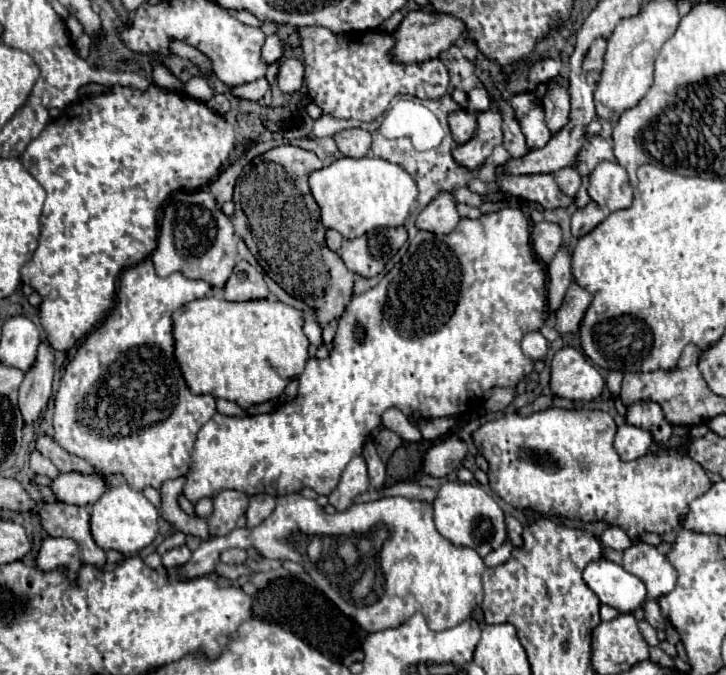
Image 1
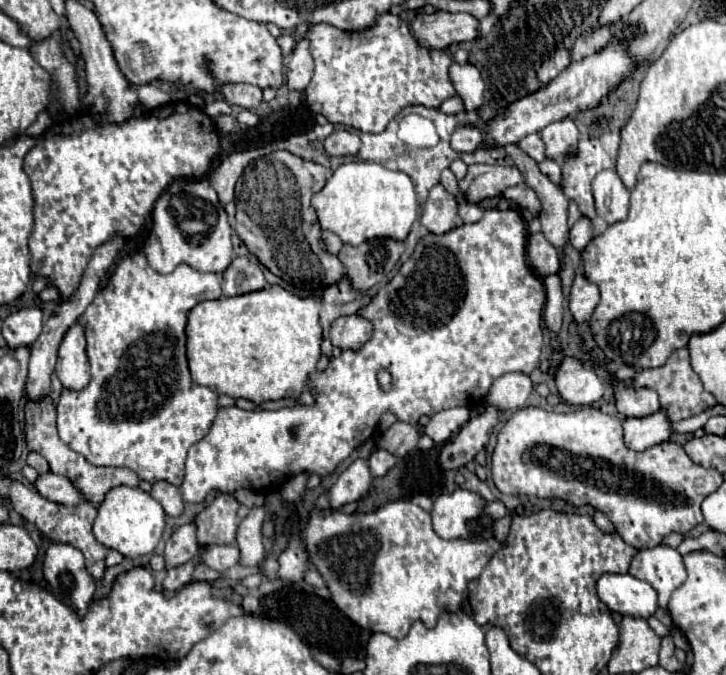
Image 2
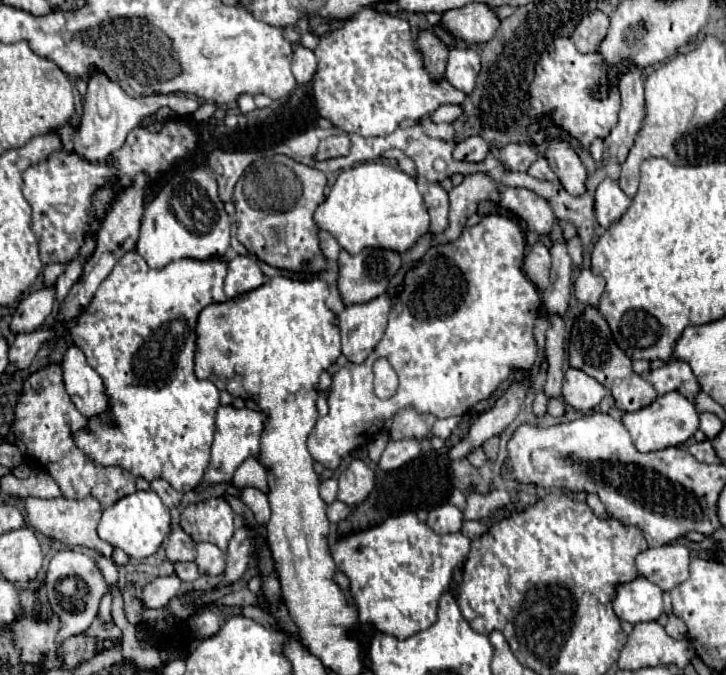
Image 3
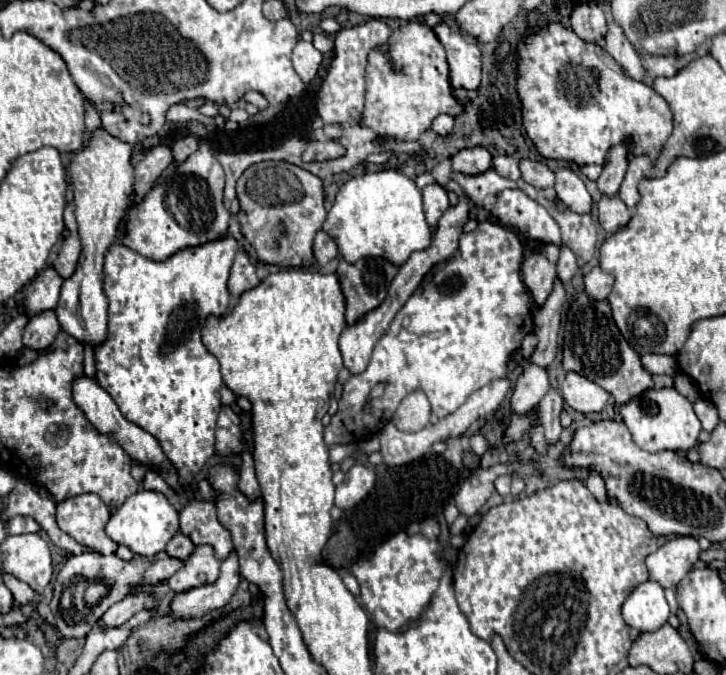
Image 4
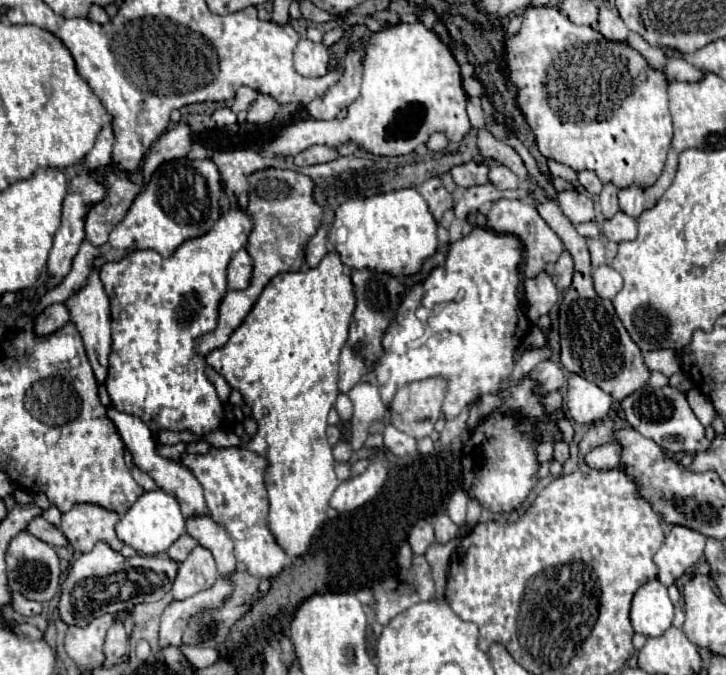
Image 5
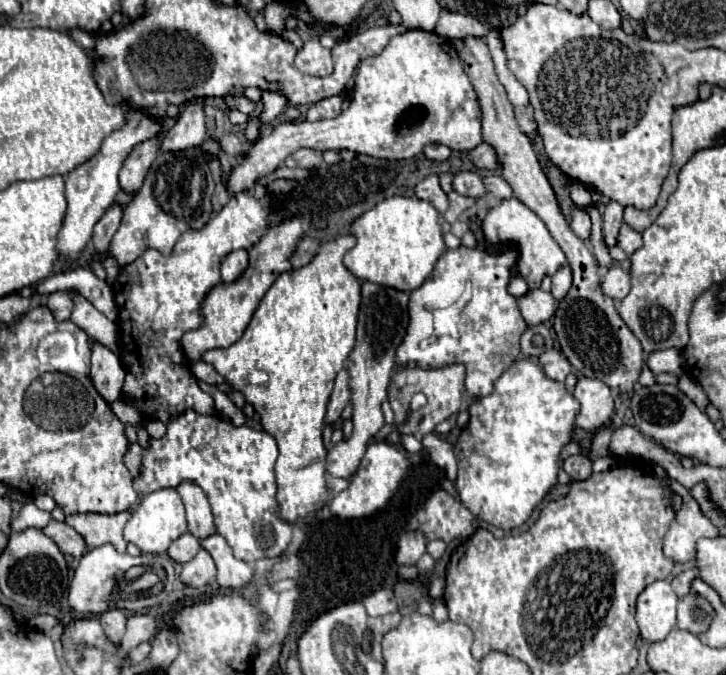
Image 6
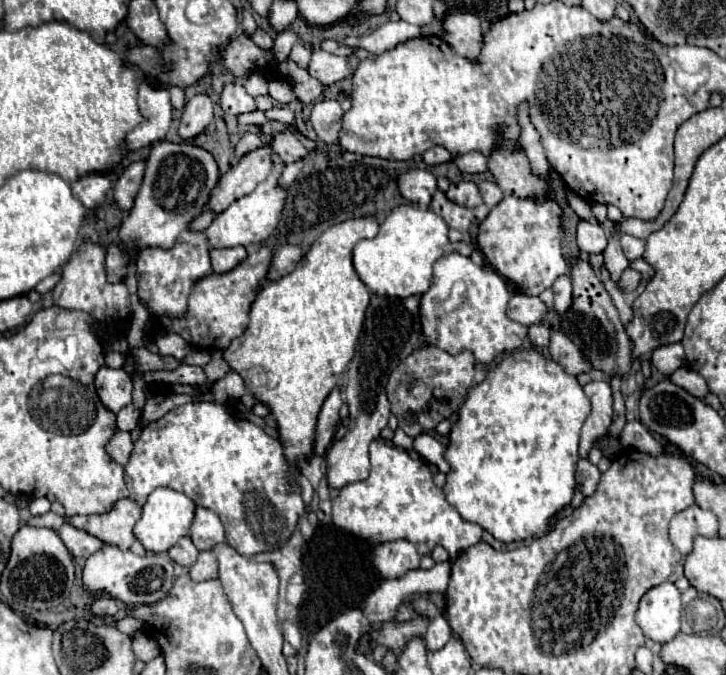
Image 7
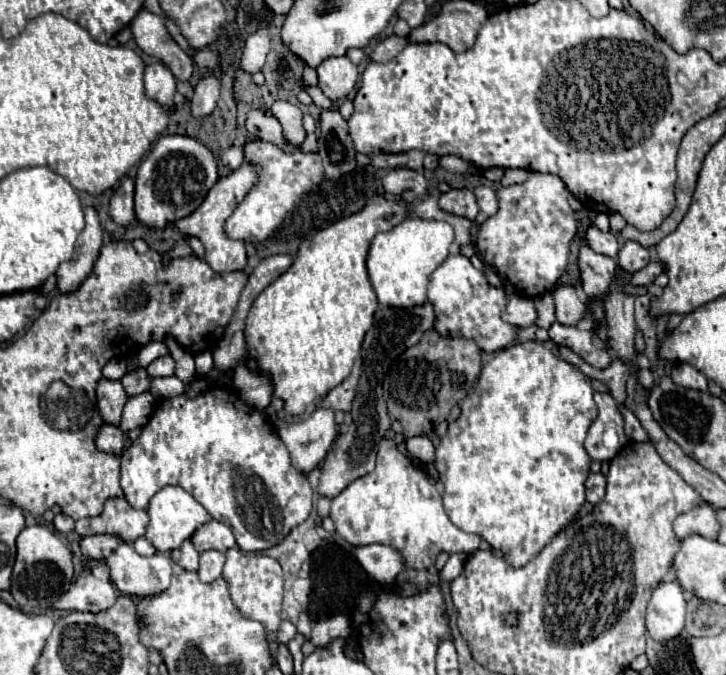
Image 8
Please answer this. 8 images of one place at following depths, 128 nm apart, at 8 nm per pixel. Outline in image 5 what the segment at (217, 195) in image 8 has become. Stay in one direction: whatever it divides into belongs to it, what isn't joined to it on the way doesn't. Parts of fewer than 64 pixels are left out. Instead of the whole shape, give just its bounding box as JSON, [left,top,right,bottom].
[228,24,472,290]

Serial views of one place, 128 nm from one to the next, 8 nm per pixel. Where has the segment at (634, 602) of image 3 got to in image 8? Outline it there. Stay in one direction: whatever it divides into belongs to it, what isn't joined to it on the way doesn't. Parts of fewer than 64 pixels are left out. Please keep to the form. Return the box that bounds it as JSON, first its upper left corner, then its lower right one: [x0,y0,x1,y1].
[646,582,686,642]

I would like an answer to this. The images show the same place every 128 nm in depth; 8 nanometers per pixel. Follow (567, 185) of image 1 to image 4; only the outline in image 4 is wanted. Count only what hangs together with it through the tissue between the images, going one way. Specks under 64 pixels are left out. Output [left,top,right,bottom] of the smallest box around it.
[520,160,554,188]

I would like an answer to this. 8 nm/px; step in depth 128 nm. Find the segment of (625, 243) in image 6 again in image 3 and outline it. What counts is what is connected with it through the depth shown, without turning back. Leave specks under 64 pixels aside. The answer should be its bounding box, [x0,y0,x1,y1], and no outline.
[596,178,630,228]

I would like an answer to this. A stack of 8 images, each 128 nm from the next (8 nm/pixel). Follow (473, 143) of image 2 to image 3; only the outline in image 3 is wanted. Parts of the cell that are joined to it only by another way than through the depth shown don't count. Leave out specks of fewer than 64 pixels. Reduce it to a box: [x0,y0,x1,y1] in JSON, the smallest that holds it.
[454,136,490,162]

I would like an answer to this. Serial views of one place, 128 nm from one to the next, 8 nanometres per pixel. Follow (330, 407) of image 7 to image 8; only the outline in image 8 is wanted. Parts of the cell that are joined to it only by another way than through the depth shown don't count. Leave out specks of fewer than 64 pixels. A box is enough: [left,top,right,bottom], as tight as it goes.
[274,408,336,474]

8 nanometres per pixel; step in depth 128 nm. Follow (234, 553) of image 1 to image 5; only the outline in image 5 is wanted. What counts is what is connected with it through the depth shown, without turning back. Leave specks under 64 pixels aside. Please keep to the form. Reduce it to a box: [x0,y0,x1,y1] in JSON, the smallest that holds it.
[172,546,218,600]

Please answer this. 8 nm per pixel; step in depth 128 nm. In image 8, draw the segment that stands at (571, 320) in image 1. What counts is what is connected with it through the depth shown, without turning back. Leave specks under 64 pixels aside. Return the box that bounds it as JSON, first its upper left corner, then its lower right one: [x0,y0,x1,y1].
[630,262,664,286]

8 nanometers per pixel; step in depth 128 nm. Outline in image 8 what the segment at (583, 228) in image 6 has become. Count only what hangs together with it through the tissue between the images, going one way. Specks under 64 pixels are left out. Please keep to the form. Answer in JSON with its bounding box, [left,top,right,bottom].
[584,226,620,258]

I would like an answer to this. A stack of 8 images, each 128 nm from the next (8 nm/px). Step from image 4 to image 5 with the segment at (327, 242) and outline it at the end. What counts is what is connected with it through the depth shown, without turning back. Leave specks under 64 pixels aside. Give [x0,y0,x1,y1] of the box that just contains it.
[306,228,328,268]

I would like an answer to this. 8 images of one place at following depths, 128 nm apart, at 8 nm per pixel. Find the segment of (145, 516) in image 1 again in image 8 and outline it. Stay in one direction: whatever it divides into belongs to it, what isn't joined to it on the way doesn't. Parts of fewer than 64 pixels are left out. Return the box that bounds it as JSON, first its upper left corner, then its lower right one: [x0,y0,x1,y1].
[146,486,212,552]

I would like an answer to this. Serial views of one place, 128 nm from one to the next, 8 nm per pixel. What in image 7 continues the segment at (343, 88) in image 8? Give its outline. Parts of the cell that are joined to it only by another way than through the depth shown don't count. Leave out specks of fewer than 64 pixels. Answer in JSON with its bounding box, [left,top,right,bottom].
[308,48,352,86]

